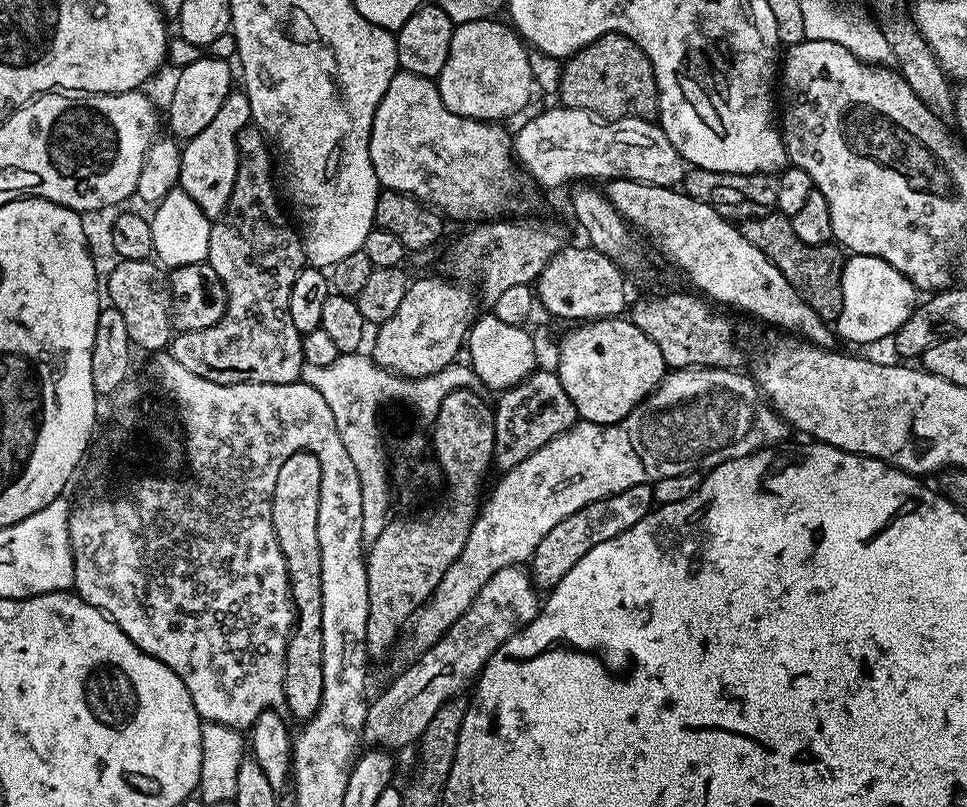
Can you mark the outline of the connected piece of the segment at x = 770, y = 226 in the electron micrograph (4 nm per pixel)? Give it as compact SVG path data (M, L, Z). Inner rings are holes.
M777 211L771 212L769 216L745 220L739 225L739 230L743 236L750 238L750 242L754 242L754 246L758 246L758 250L762 250L762 254L766 254L766 258L770 258L770 262L774 262L774 266L778 266L778 270L782 270L782 274L786 274L786 282L790 282L800 297L810 302L814 310L818 310L822 319L835 322L838 314L842 314L840 270L846 259L845 253L835 243L810 246L802 242L802 238L794 234L791 219L781 216Z

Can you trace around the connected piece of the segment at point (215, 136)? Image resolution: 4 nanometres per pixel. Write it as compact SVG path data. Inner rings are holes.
M233 90L222 102L218 114L214 114L210 126L180 149L179 187L202 208L212 222L220 219L232 197L234 178L238 174L238 150L236 139L243 128L249 127L252 118L250 102L242 90Z

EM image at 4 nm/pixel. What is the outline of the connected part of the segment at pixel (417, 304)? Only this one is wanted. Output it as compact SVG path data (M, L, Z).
M413 279L409 283L406 298L402 298L394 318L375 329L376 341L372 344L370 355L377 366L398 376L422 378L453 363L459 352L461 355L468 330L478 312L478 300L473 289L472 292L468 289L471 287L443 279Z

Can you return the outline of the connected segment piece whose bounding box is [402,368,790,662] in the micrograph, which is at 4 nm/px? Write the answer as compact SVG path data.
M677 368L669 371L664 379L660 381L659 386L639 406L634 410L630 410L630 414L626 414L626 418L622 418L618 424L595 424L589 420L580 420L573 424L567 432L558 434L550 442L546 442L546 446L534 450L534 454L530 454L530 458L518 462L518 466L514 466L509 472L503 473L499 477L501 480L497 482L496 489L489 496L487 493L482 507L477 511L476 518L472 522L470 538L466 538L466 546L462 546L462 554L458 554L458 558L452 563L450 570L446 570L446 574L442 574L442 582L438 582L438 586L432 591L432 597L413 614L410 623L407 625L406 631L402 636L405 661L411 662L415 660L417 656L421 656L426 650L430 650L430 646L437 644L446 634L446 630L450 630L450 626L454 626L454 622L458 622L458 618L462 618L462 614L466 614L466 610L472 605L474 598L482 590L482 586L486 586L486 582L490 582L490 578L494 578L494 574L498 574L498 570L515 568L531 561L538 542L542 542L542 538L546 538L546 534L550 534L550 530L554 530L554 526L558 526L558 522L562 522L562 518L570 518L570 514L582 510L582 506L586 506L595 500L618 494L622 490L630 490L630 486L638 486L639 484L653 485L656 481L662 478L670 478L674 474L686 474L687 472L707 473L727 460L737 460L743 456L750 455L751 452L771 449L771 444L776 444L784 435L789 435L790 429L788 425L785 424L783 418L771 406L761 402L759 399L757 399L758 401L752 400L752 388L754 392L753 377L751 375L743 376L742 373L743 371L730 368Z

